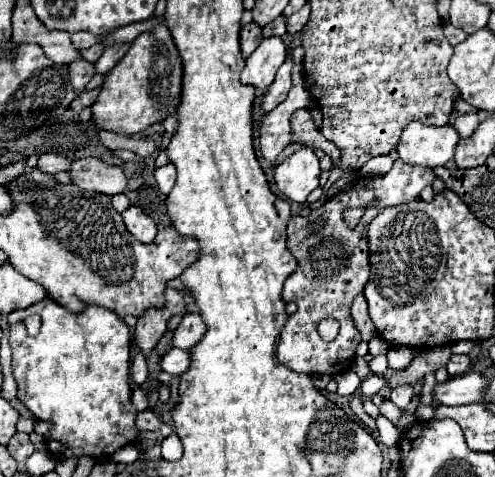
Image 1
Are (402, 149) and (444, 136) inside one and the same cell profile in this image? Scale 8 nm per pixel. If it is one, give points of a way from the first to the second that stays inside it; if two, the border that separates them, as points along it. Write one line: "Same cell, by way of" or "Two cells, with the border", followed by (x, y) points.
Same cell, by way of (423, 147)

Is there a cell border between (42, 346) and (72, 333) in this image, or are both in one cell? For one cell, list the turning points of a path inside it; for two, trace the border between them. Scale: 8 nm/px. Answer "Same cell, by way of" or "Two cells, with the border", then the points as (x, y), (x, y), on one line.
Same cell, by way of (57, 342)

